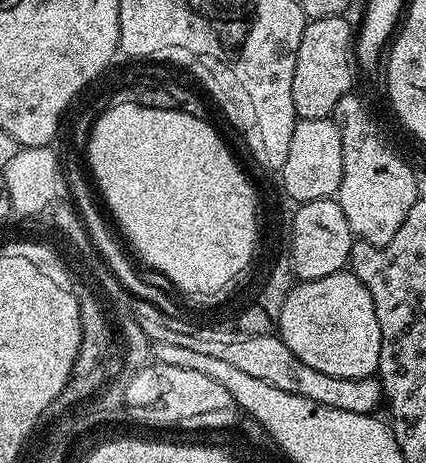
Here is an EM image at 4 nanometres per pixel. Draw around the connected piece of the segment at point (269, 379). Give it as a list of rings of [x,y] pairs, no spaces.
[[[223,330],[219,334],[214,335],[212,337],[212,343],[196,343],[196,341],[192,341],[192,343],[188,343],[188,345],[184,346],[184,349],[195,350],[196,353],[203,353],[209,356],[214,356],[220,359],[220,361],[225,361],[230,365],[236,367],[236,369],[241,369],[244,373],[248,373],[248,377],[256,377],[256,381],[264,381],[264,385],[272,385],[276,389],[284,389],[284,393],[292,393],[293,395],[299,395],[300,397],[308,397],[312,401],[316,401],[322,407],[331,407],[332,409],[344,409],[348,413],[364,413],[365,415],[375,414],[379,409],[378,406],[383,406],[384,403],[384,394],[382,391],[381,382],[377,378],[371,377],[369,379],[345,379],[344,377],[328,377],[328,373],[320,373],[320,369],[312,369],[312,365],[304,365],[304,361],[300,361],[300,357],[296,357],[296,353],[292,353],[292,349],[288,349],[288,345],[279,337],[277,334],[271,333],[268,335],[260,335],[260,336],[250,336],[250,337],[235,337],[235,339],[228,338],[227,332]]]

